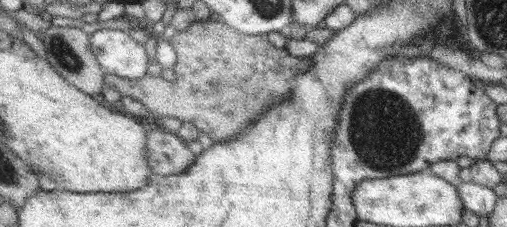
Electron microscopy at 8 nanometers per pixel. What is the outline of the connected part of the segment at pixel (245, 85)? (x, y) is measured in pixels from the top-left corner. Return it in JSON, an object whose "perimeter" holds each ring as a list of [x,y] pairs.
{"perimeter":[[[195,21],[184,31],[179,31],[169,39],[178,50],[179,62],[176,64],[177,81],[170,83],[161,76],[148,74],[138,79],[128,79],[116,74],[107,73],[106,86],[113,86],[123,96],[134,97],[146,105],[152,113],[152,122],[165,117],[179,118],[182,122],[191,121],[209,134],[211,139],[227,142],[243,132],[251,123],[276,104],[282,103],[293,96],[296,87],[295,78],[305,74],[314,63],[312,57],[297,57],[286,48],[277,48],[269,34],[245,34],[230,24],[220,21]]]}

